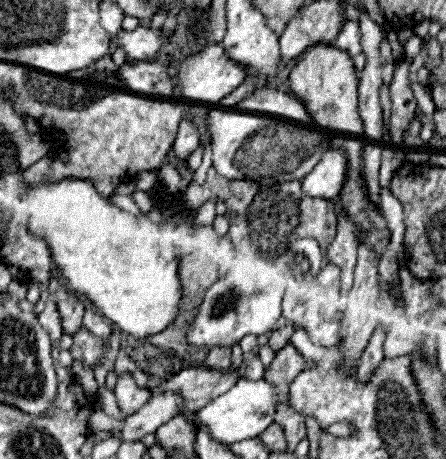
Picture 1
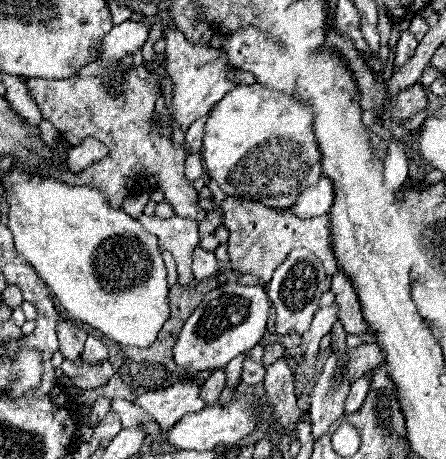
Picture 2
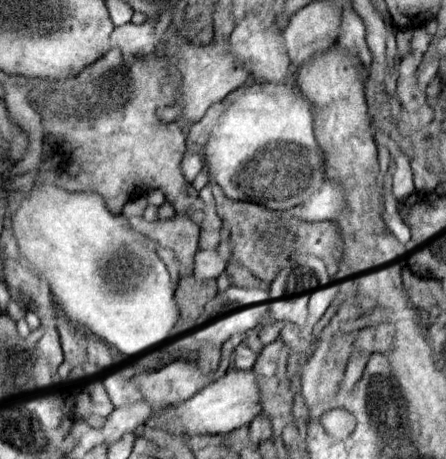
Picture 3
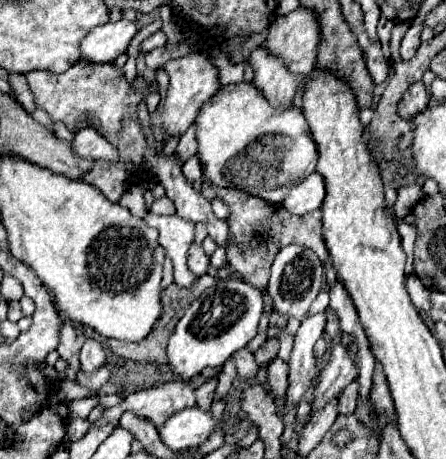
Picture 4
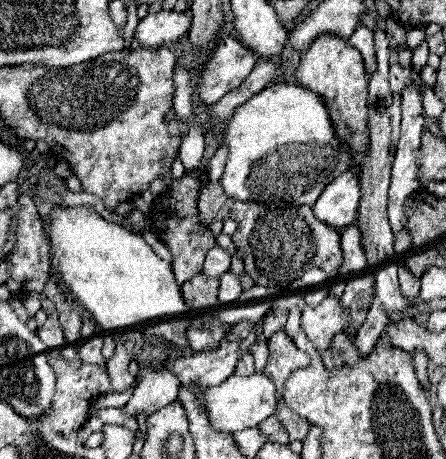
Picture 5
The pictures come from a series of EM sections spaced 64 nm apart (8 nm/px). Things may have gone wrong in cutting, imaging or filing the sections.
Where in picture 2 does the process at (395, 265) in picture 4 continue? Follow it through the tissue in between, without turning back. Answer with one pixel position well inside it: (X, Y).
(370, 251)

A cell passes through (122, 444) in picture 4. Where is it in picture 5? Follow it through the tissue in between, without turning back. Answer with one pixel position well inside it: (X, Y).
(156, 390)

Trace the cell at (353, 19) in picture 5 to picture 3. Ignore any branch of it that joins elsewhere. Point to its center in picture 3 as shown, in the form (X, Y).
(313, 29)

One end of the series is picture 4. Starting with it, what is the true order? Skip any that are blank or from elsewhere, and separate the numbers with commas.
4, 2, 3, 1, 5

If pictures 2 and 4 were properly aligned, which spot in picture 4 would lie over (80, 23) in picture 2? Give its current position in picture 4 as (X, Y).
(78, 19)

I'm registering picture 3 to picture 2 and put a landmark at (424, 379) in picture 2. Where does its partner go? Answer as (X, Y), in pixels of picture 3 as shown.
(417, 366)

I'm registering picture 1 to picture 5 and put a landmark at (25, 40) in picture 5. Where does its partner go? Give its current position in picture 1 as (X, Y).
(18, 44)

